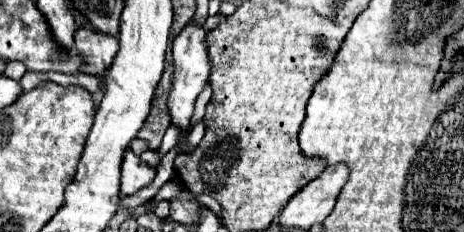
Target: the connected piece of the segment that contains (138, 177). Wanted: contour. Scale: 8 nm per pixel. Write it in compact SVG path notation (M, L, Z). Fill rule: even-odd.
M131 148L125 150L123 162L121 162L121 192L133 194L141 188L145 188L149 182L153 182L155 170L149 168L137 154L133 154Z

